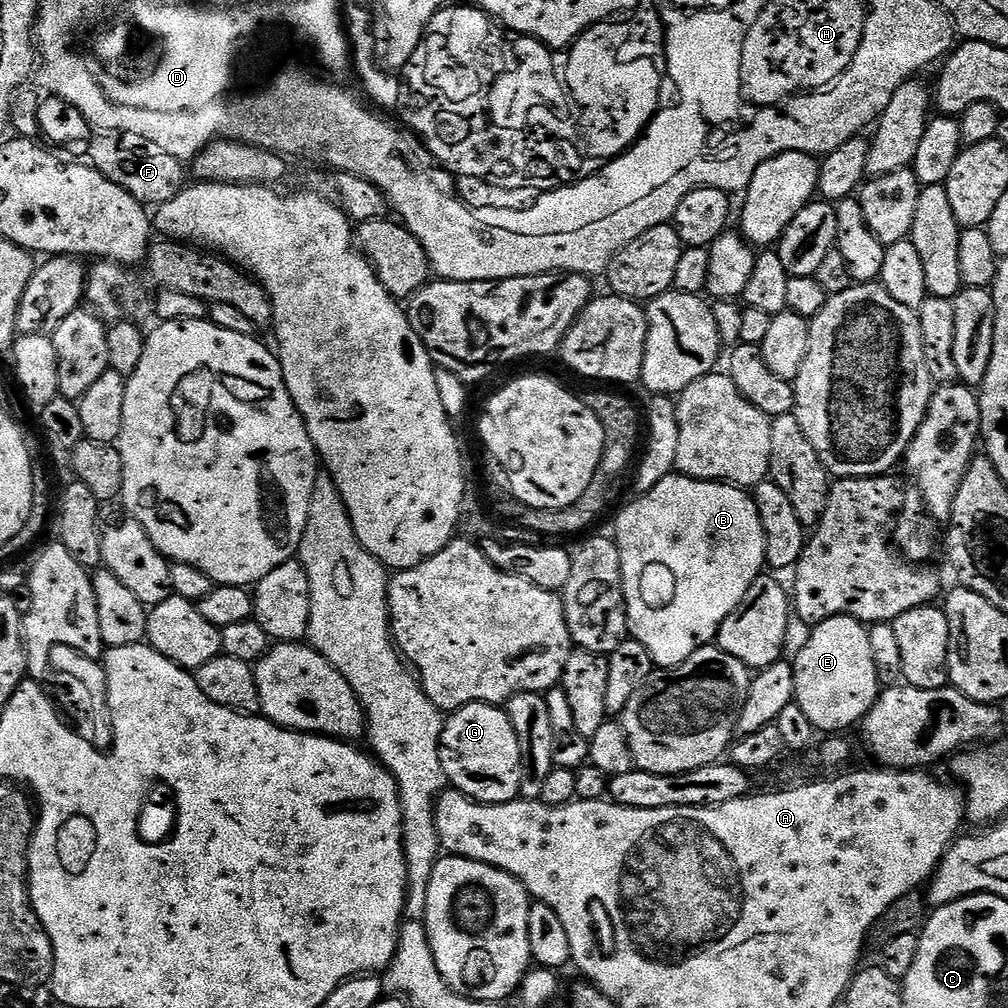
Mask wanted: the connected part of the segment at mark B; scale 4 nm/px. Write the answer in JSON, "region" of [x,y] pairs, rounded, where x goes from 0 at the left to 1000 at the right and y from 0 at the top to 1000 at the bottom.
{"region":[[[668,470],[657,474],[653,482],[649,482],[644,488],[632,491],[628,500],[623,500],[615,508],[611,516],[611,529],[609,535],[613,546],[617,550],[617,573],[619,574],[619,596],[623,602],[623,626],[626,634],[637,637],[641,645],[645,645],[645,653],[652,664],[662,665],[673,662],[685,649],[688,649],[693,643],[701,643],[709,636],[714,628],[716,617],[732,605],[732,597],[740,593],[740,585],[748,581],[748,577],[759,566],[758,559],[758,527],[756,518],[752,514],[750,500],[745,491],[739,485],[730,483],[729,480],[719,480],[708,476],[689,476],[684,472]]]}

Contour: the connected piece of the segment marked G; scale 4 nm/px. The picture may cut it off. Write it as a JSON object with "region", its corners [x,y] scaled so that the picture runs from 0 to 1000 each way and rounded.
{"region":[[[463,698],[461,702],[452,703],[440,715],[437,729],[437,751],[441,775],[451,785],[476,798],[501,798],[516,789],[518,748],[514,744],[514,728],[510,728],[510,720],[499,701],[490,698]]]}

